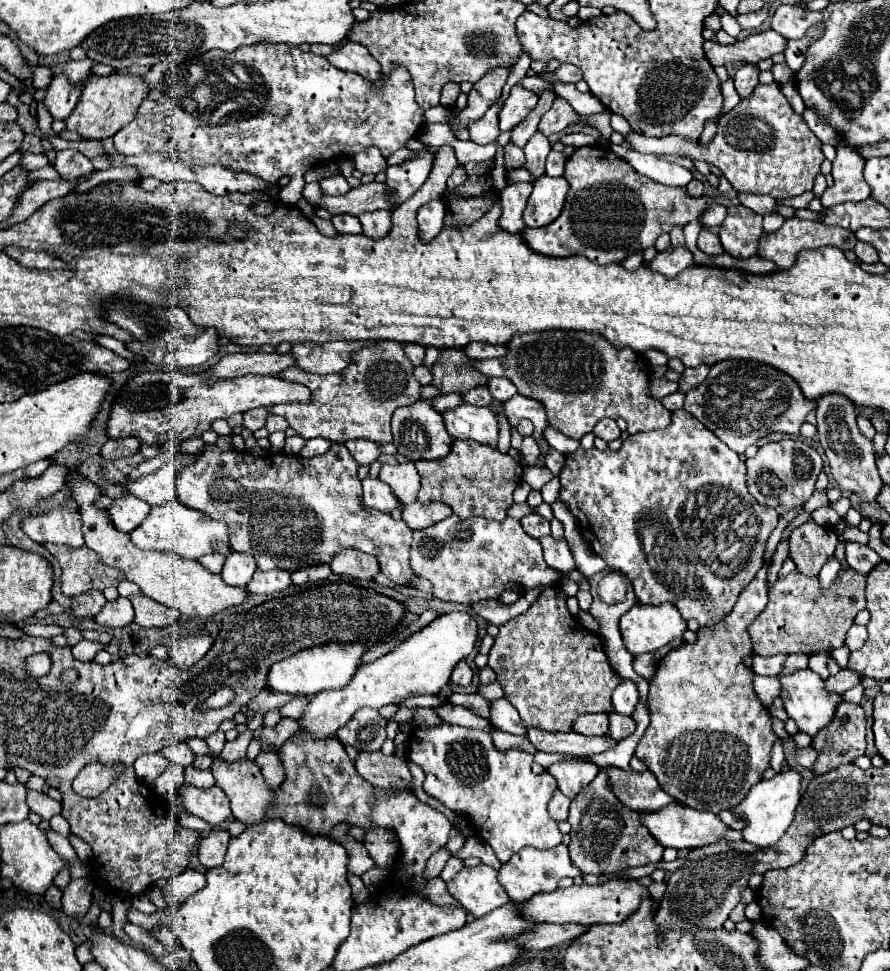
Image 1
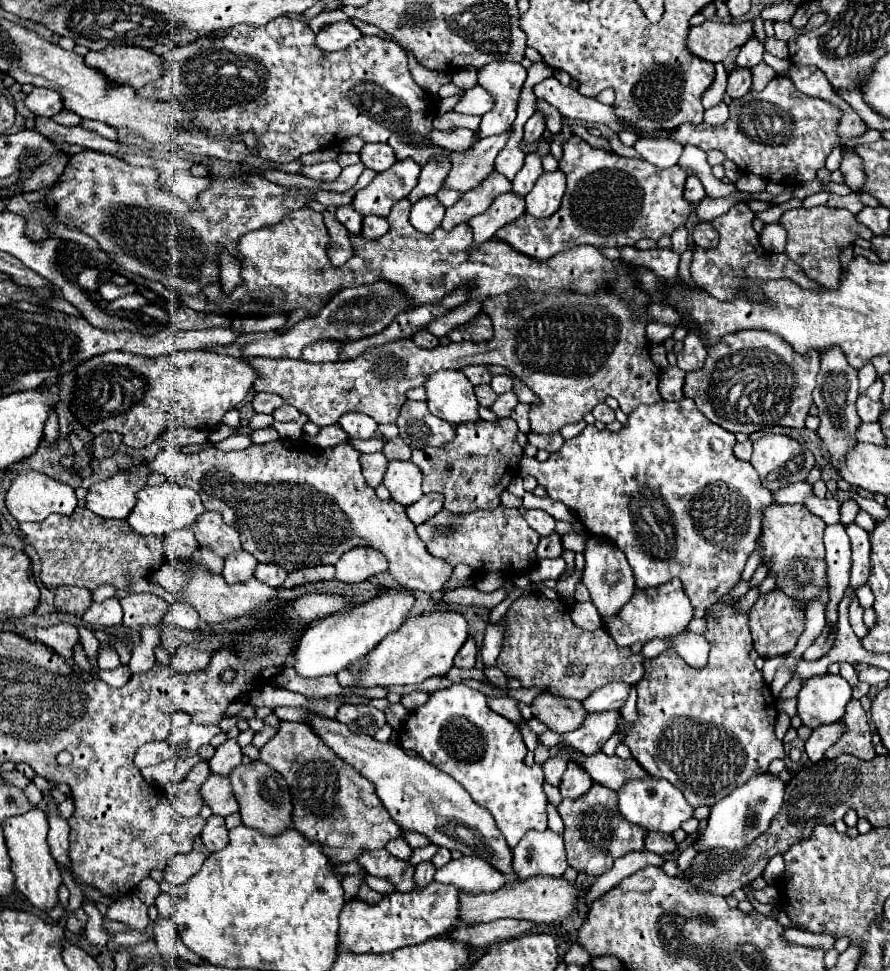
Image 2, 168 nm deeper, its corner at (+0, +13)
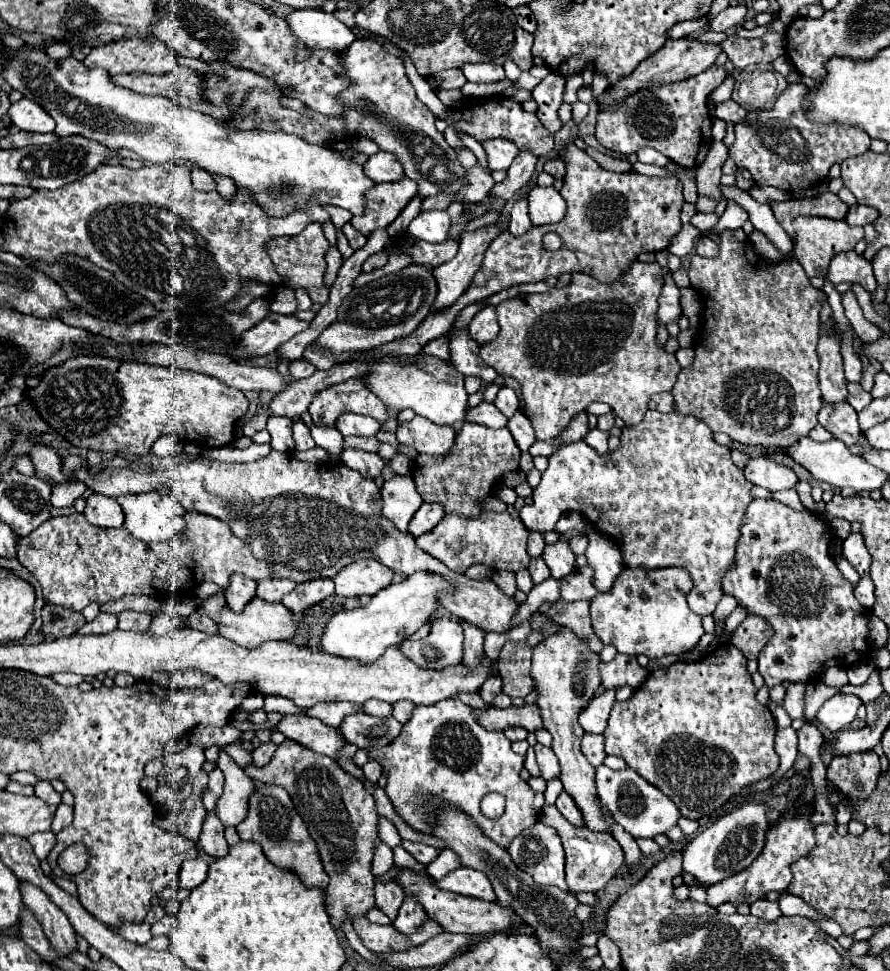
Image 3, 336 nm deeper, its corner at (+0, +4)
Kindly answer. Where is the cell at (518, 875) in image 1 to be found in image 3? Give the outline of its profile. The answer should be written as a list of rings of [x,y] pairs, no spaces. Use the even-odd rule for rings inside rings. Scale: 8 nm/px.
[[[537,822],[525,828],[507,848],[513,862],[533,876],[541,886],[557,886],[567,890],[565,882],[565,854],[559,834]]]

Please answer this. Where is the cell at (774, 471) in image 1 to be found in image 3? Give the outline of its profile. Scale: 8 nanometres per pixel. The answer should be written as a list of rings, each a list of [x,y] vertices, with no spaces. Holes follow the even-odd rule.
[[[769,456],[751,458],[743,472],[745,472],[745,478],[749,482],[753,482],[755,486],[767,488],[771,492],[795,488],[795,484],[799,482],[797,474],[791,468],[787,468],[783,464],[777,464]]]

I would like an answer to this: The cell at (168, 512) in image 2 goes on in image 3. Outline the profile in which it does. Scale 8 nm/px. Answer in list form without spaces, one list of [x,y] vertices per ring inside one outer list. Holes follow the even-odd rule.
[[[145,492],[117,498],[125,512],[125,528],[141,542],[163,542],[185,530],[185,508],[171,496]]]

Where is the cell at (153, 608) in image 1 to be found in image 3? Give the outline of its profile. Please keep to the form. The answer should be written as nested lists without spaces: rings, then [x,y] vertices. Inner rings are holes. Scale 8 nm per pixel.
[[[119,612],[119,630],[149,630],[153,616],[151,614],[141,614],[141,612]]]

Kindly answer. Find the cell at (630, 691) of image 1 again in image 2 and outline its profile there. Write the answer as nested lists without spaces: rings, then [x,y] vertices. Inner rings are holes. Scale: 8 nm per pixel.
[[[609,683],[597,689],[583,701],[583,709],[587,713],[603,713],[603,711],[619,711],[629,697],[629,685],[625,683]]]

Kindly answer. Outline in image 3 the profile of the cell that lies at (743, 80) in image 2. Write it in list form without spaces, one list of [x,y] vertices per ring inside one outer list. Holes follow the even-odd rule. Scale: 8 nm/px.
[[[729,98],[729,100],[721,102],[721,104],[717,104],[715,118],[725,120],[725,122],[735,122],[735,124],[737,124],[737,122],[743,122],[745,114],[747,114],[747,110]]]

